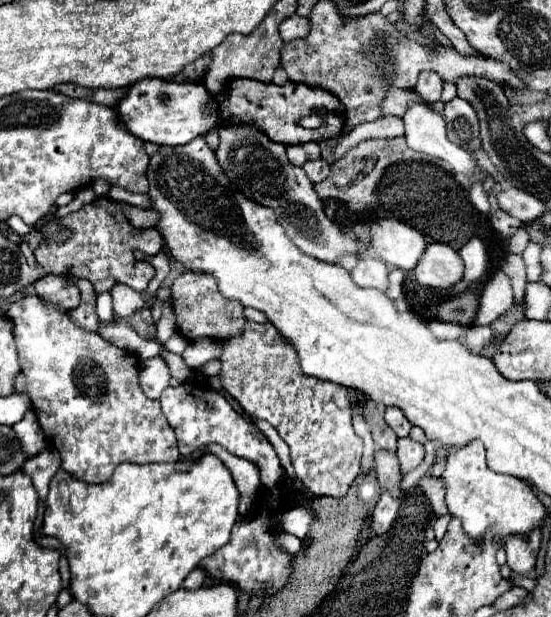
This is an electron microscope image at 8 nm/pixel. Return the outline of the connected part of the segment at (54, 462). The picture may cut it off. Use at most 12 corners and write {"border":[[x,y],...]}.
{"border":[[48,448],[28,459],[30,476],[44,506],[49,483],[60,469],[60,455]]}

